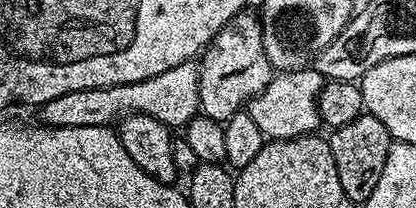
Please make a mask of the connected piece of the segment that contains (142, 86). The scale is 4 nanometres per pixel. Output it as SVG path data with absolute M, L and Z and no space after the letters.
M190 60L159 76L139 80L135 84L119 84L103 88L79 88L79 92L63 92L55 100L40 103L40 121L47 126L61 128L91 128L92 126L109 126L127 114L146 114L155 116L164 126L170 128L188 127L192 118L198 117L201 101L199 100L199 80L196 61Z

